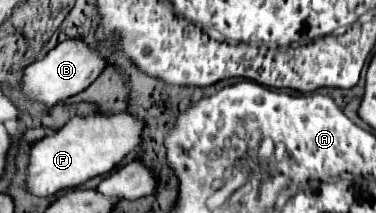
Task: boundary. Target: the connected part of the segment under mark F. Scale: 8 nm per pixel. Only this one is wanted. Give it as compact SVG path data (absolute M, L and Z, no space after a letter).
M128 113L114 115L88 115L86 119L74 117L54 135L44 137L30 145L28 169L24 179L24 191L36 197L50 197L62 189L74 189L90 177L108 173L128 153L140 145L142 123Z

